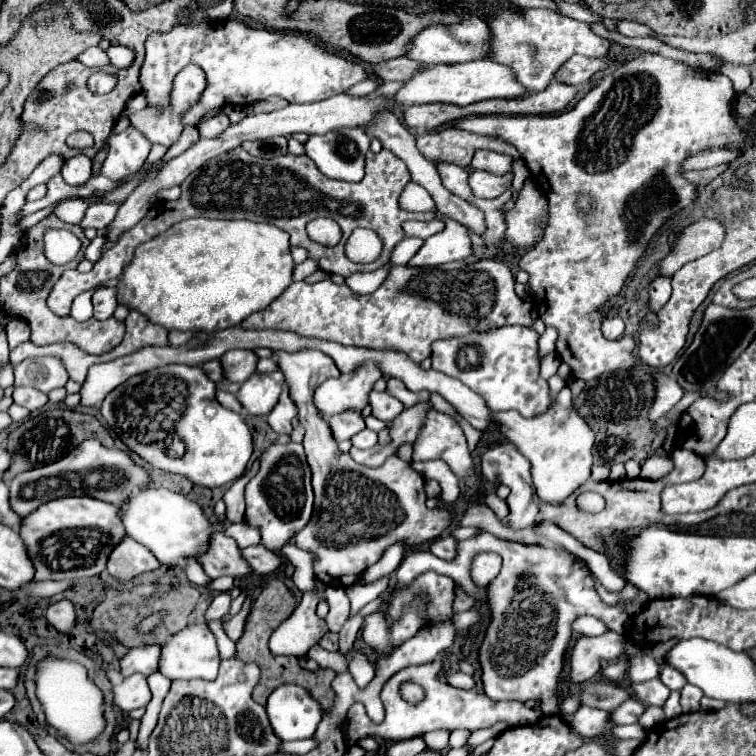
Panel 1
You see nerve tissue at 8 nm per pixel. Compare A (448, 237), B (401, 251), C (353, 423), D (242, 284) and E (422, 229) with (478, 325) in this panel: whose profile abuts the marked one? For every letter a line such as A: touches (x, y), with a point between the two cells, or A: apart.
A: touches (436, 265)
B: touches (398, 265)
C: apart
D: touches (270, 303)
E: apart

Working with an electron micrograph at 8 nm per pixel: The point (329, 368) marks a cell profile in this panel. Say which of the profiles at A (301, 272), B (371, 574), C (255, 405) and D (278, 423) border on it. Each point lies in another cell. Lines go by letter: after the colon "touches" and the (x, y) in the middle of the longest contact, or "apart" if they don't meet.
A: apart
B: touches (382, 555)
C: touches (283, 375)
D: touches (292, 399)

